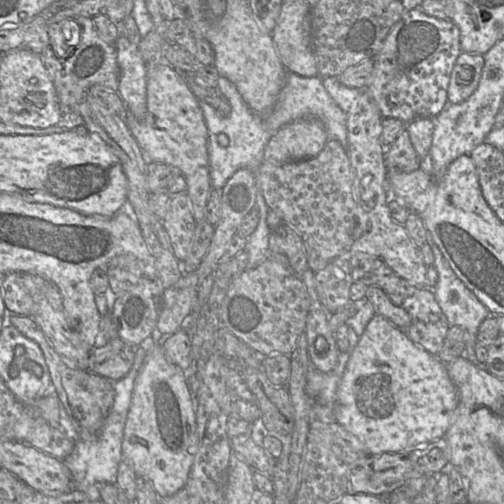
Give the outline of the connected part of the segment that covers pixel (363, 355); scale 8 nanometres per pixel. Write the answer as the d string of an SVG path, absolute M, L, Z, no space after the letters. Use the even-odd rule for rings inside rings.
M375 314L367 324L362 335L359 337L356 347L350 353L346 369L336 391L334 415L336 421L340 425L342 425L348 432L355 435L364 444L368 453L382 454L386 452L401 452L404 450L415 449L443 438L455 420L455 411L457 410L458 404L458 391L448 374L447 365L413 342L404 330L395 326L387 318Z

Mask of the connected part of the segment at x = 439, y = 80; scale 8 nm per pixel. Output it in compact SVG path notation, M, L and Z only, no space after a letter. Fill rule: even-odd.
M420 8L406 10L388 33L380 52L373 57L374 69L365 90L383 118L398 118L406 125L416 119L434 119L447 105L451 73L461 52L460 30L452 20L429 16Z

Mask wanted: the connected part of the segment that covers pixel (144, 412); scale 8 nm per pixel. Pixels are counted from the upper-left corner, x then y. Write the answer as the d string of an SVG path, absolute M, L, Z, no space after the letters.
M154 334L146 338L140 345L147 352L147 356L144 360L143 366L135 379L134 388L132 393L131 405L124 429L124 439L122 445L122 459L125 459L129 465L132 466L137 476L142 476L148 479L153 485L156 493L160 498L167 497L175 494L180 489L185 488L190 469L192 467L194 456L197 450L197 421L196 412L192 407L191 396L186 379L186 373L177 365L169 362L164 354L163 347L159 342L154 342Z

